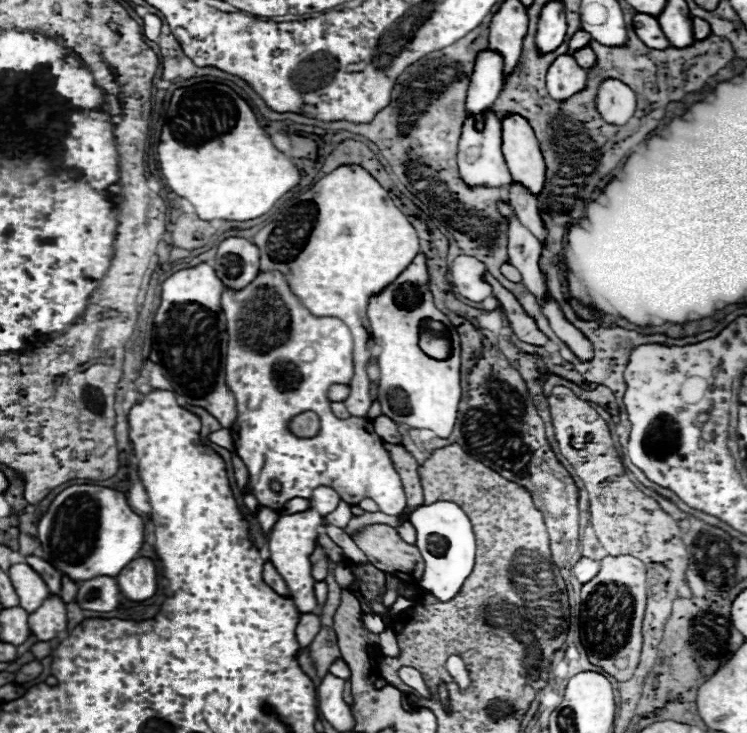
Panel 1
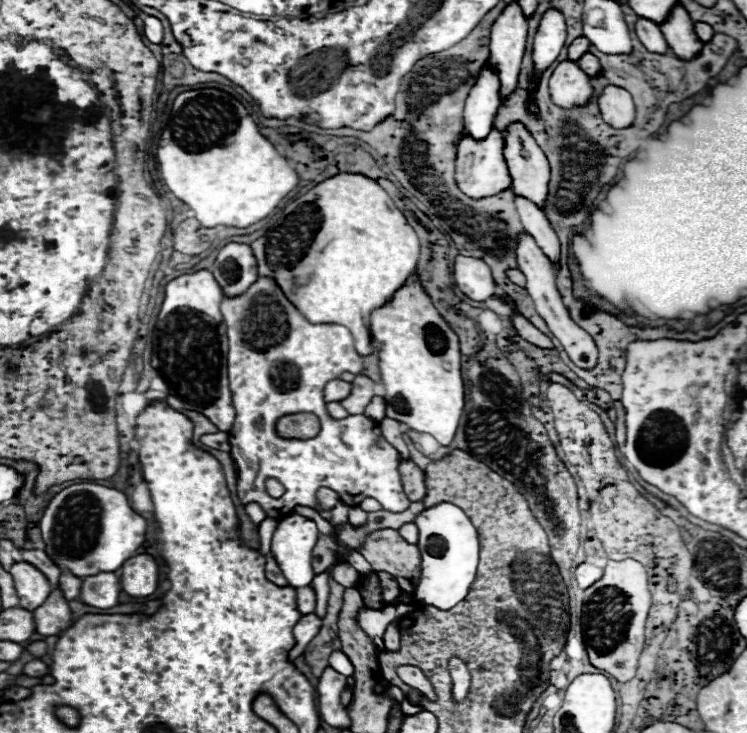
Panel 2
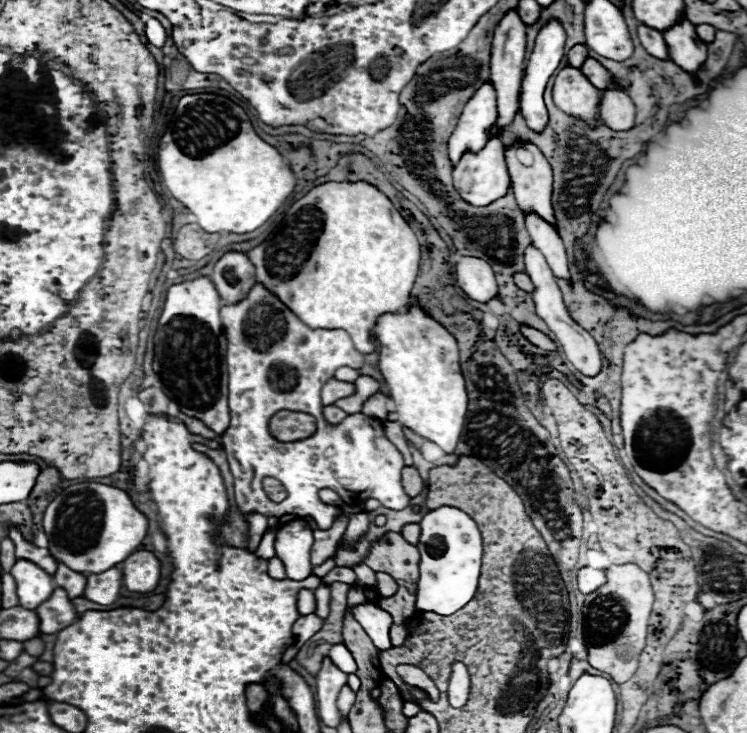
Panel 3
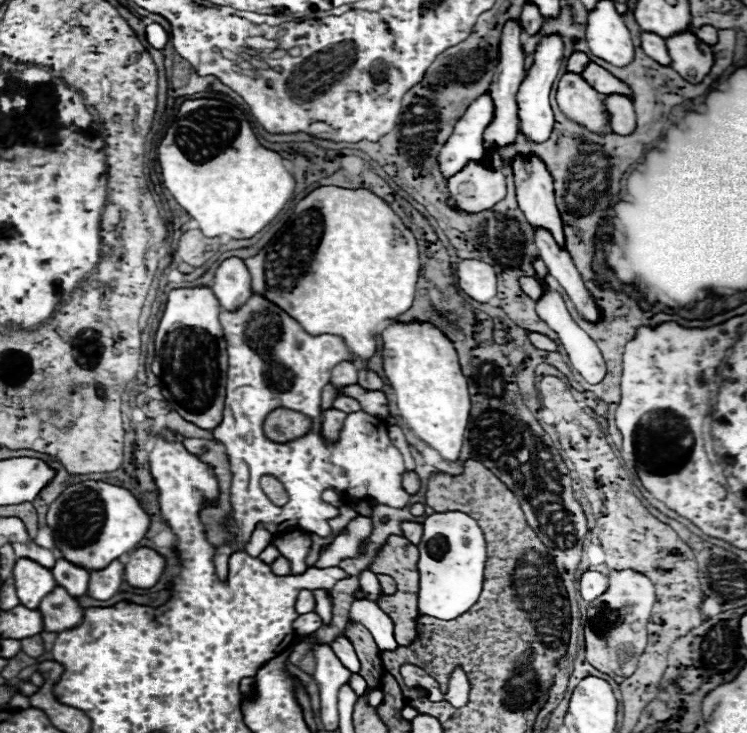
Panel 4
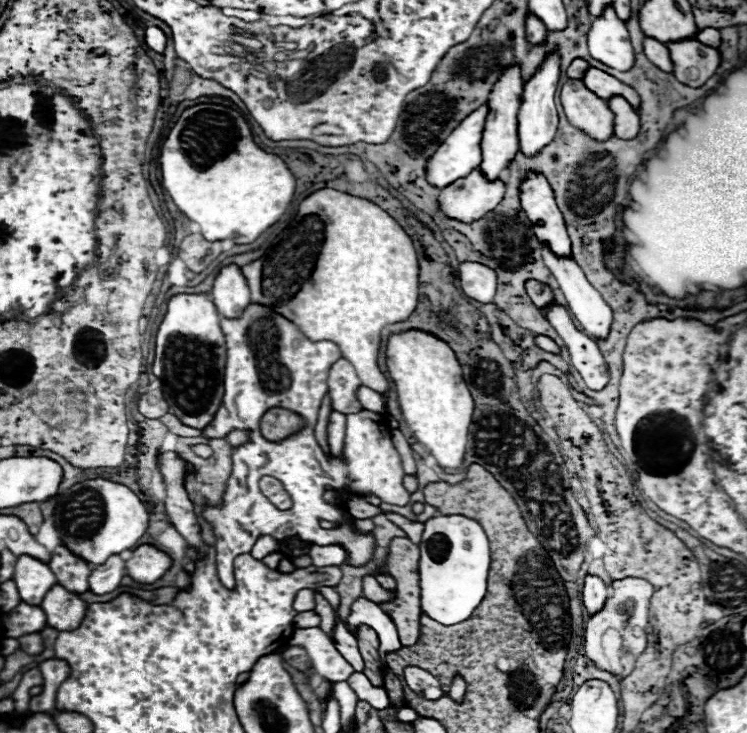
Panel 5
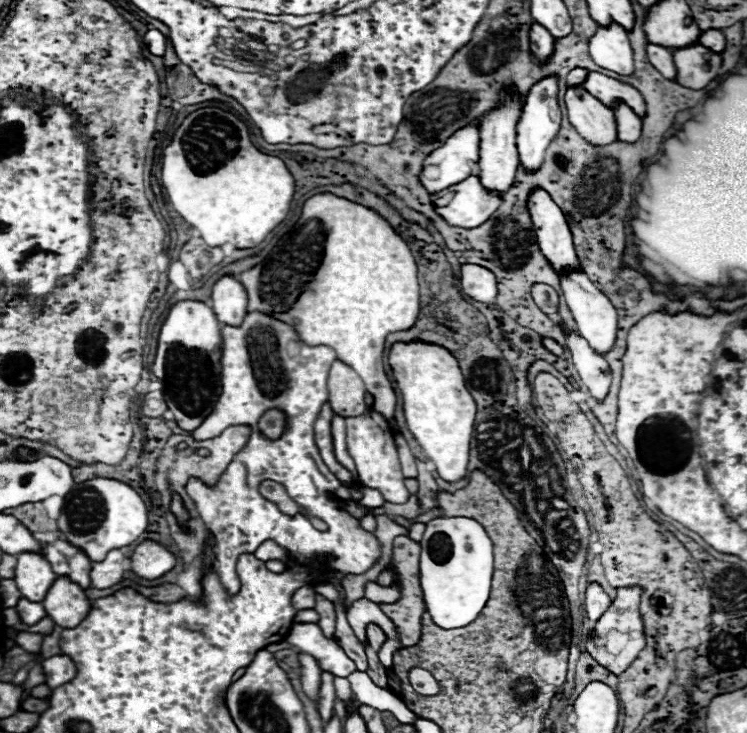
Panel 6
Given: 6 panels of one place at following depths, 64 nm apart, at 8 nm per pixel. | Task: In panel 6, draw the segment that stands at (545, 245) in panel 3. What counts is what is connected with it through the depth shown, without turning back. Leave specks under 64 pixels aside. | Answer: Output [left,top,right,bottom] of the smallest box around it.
[558,270,618,354]

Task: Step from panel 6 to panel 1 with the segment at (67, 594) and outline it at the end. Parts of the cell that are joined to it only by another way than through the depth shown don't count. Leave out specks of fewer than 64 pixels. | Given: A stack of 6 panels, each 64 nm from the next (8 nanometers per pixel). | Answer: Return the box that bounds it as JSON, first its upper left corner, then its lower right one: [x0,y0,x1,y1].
[30,596,66,642]

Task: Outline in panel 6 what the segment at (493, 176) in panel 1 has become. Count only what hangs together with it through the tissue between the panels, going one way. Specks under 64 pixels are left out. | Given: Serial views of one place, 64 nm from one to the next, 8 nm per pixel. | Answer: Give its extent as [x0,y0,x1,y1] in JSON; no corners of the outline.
[432,176,502,228]

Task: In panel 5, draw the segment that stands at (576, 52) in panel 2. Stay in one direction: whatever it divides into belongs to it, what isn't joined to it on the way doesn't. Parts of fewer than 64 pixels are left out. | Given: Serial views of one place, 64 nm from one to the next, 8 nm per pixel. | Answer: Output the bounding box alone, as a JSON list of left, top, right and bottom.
[566,58,588,78]

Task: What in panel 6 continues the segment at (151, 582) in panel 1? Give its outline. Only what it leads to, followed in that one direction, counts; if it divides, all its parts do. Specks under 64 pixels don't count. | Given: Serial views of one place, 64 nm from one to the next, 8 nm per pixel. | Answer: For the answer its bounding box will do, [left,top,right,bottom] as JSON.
[130,540,176,580]

